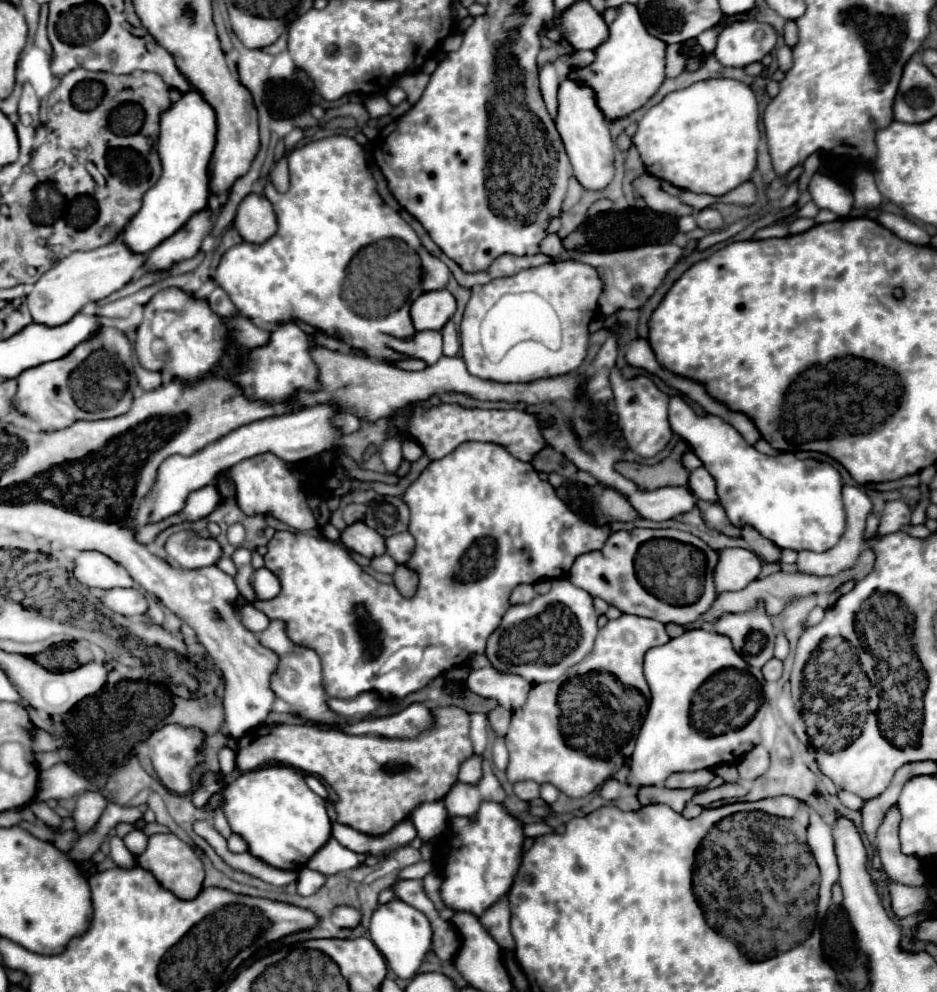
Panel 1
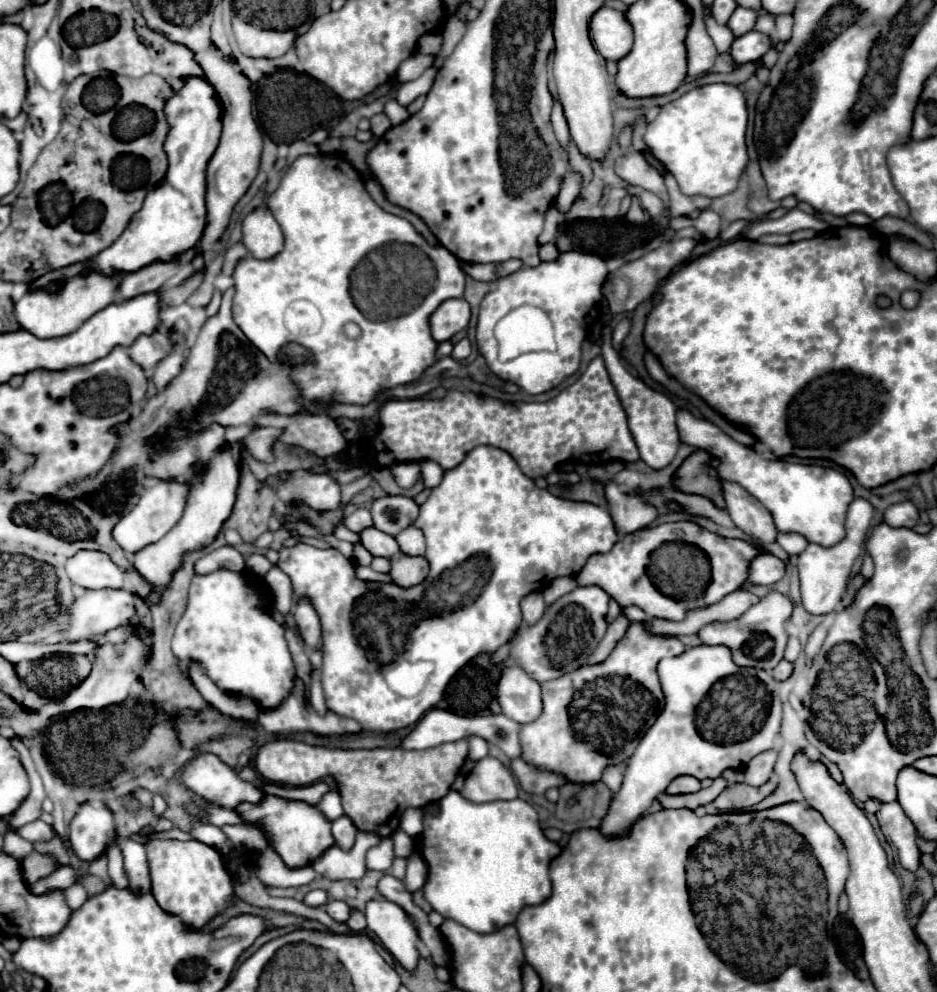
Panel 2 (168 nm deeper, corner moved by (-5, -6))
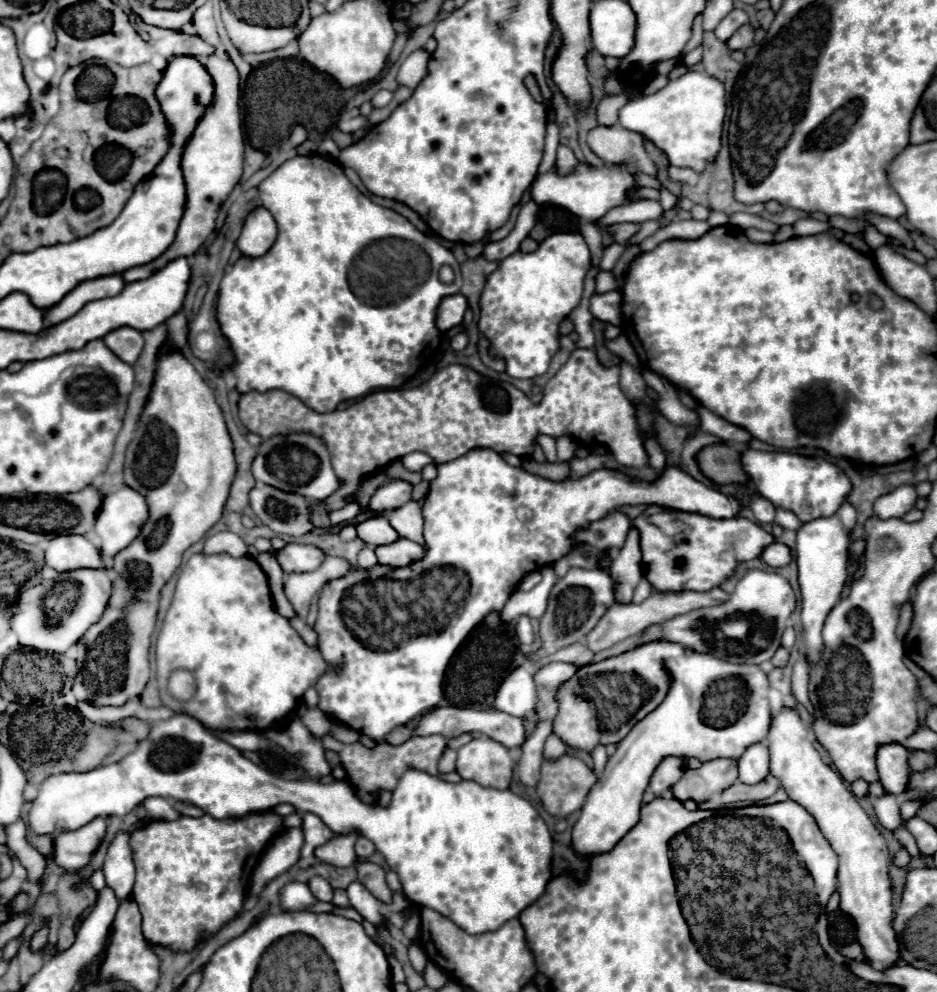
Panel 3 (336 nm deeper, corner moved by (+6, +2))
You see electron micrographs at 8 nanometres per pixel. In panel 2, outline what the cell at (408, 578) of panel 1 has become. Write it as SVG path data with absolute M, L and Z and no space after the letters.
M399 554L397 558L391 560L389 576L395 584L409 588L423 582L427 578L427 572L429 572L429 562L423 556Z

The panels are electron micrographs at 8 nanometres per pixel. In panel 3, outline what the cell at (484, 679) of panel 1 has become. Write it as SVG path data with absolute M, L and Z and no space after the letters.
M518 666L504 678L494 700L496 710L518 718L528 716L536 708L536 704L538 704L536 682L534 676L524 666Z

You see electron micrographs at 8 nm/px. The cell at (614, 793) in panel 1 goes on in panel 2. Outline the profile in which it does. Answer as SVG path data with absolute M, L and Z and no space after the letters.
M617 764L617 766L609 766L605 772L603 772L603 782L611 788L611 792L617 792L619 786L621 786L621 780L623 780L623 764Z

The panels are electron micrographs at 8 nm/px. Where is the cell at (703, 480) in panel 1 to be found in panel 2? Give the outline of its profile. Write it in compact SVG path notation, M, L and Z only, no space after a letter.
M723 480L723 492L727 510L733 518L733 522L755 542L765 544L773 542L777 538L777 528L773 522L771 512L745 488L741 488L735 482Z

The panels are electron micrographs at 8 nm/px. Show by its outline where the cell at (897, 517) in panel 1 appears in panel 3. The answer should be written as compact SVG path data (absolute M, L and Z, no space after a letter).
M898 486L874 502L874 514L880 518L902 518L908 510L914 508L916 498L918 496L914 486Z

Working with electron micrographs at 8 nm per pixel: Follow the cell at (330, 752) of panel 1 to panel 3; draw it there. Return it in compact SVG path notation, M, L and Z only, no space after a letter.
M332 736L324 738L324 748L334 750L340 758L342 758L342 766L346 770L346 778L352 786L352 790L356 792L356 796L364 802L364 804L376 804L378 802L378 794L382 790L394 790L400 776L408 770L408 768L416 768L428 774L438 774L438 760L442 756L442 752L446 750L448 740L444 736L426 736L426 738L418 738L412 736L410 740L406 740L400 746L392 746L386 742L378 742L374 748L366 748L362 742L356 744L342 744L338 740L334 740Z

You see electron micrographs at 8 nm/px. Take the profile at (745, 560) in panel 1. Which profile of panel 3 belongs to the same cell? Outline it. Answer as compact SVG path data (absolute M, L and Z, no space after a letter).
M770 544L768 548L764 548L762 556L760 556L768 566L778 568L778 566L786 566L790 562L790 548L784 544Z

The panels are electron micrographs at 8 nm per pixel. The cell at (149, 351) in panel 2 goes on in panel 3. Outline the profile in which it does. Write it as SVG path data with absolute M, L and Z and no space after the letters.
M118 328L108 332L108 336L102 338L104 344L124 362L134 364L144 348L144 338L134 328Z

